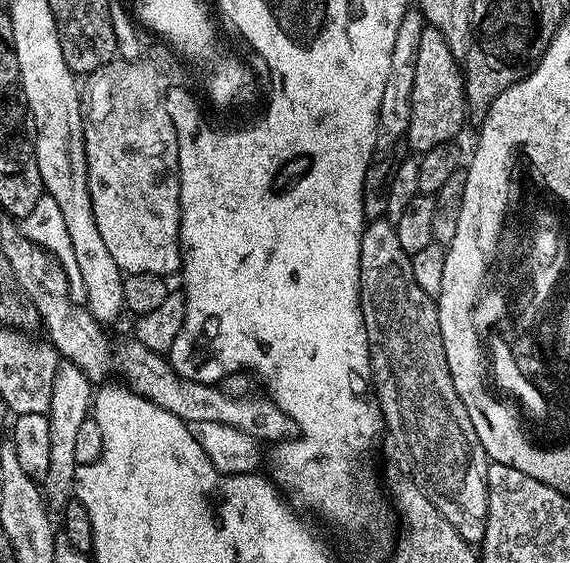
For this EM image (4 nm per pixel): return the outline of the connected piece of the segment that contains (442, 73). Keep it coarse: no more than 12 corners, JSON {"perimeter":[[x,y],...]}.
{"perimeter":[[435,27],[417,45],[405,143],[422,153],[468,122],[464,72]]}

